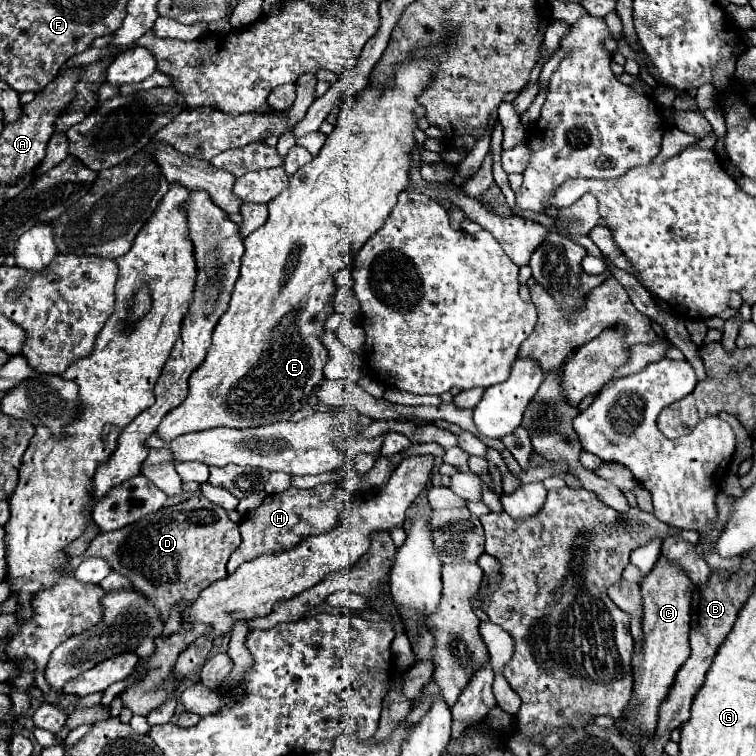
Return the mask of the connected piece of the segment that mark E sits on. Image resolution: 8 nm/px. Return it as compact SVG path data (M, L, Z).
M444 39L416 51L414 61L392 67L394 85L368 85L358 96L339 105L336 127L326 137L320 153L312 157L312 163L300 167L290 177L290 185L268 203L268 221L244 239L246 253L230 307L214 329L204 363L190 375L190 393L186 401L172 409L158 425L160 439L172 441L182 433L212 429L216 423L220 423L220 427L246 429L290 421L290 417L312 397L314 389L324 379L322 369L328 361L322 335L324 321L334 313L334 277L340 269L350 265L350 251L354 259L360 247L384 225L396 205L398 193L408 185L412 151L416 147L414 109L418 107L418 95L430 85L436 73L434 57L444 51Z

